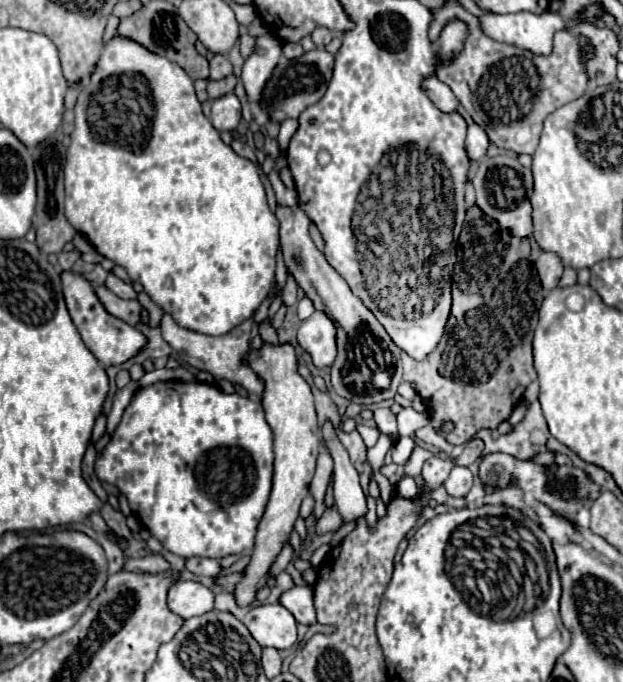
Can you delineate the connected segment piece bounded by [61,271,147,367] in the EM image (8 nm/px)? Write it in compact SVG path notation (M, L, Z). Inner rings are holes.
M63 271L61 283L63 283L63 295L67 301L69 315L75 323L85 347L99 359L99 363L103 363L105 367L121 365L121 363L129 361L131 357L135 357L137 353L141 353L141 349L147 345L147 337L139 329L131 327L129 323L113 317L111 313L105 313L105 307L101 305L101 301L97 301L97 293L95 293L95 287L91 281L87 281L79 273Z

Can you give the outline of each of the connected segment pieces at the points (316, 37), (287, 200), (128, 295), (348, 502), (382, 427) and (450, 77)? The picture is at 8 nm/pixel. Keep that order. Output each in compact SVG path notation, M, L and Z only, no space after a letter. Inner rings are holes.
M319 27L319 29L315 29L315 31L311 33L311 39L313 39L313 43L315 43L319 49L323 49L323 47L327 47L327 45L331 43L331 39L333 39L333 33L331 33L329 29L323 29L323 27Z
M275 165L273 167L273 173L269 173L267 177L269 177L269 183L271 183L271 187L273 187L273 191L275 191L275 197L277 197L277 203L279 205L297 205L297 193L293 191L293 189L287 189L283 183L281 183L281 179L279 179L279 169L283 169L285 165Z
M109 273L107 281L105 281L105 287L111 289L115 295L119 295L119 297L123 297L123 299L137 299L137 293L133 291L133 287L131 287L129 283L121 281L119 277L115 277L113 273Z
M327 419L323 423L323 441L333 457L333 497L343 523L357 521L367 515L367 497L359 485L359 473L351 465L345 447L339 443L333 423Z
M375 409L373 413L375 413L373 419L375 419L379 431L397 437L397 421L395 421L395 415L391 413L391 409Z
M447 1L441 9L433 11L435 19L429 27L429 39L437 41L441 29L449 21L465 21L469 37L463 49L453 57L441 61L441 53L435 55L437 77L451 87L465 111L481 125L489 139L501 147L515 153L533 155L539 145L539 135L543 121L549 113L557 111L561 105L579 99L587 89L587 73L581 61L581 47L577 37L569 31L557 31L553 41L553 53L549 57L533 55L531 51L517 49L507 43L497 43L481 33L475 15L467 13L459 3Z

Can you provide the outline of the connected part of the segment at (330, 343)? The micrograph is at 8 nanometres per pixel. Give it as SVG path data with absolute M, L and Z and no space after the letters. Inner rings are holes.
M315 311L301 323L297 341L311 355L315 367L329 367L337 359L337 327L325 311Z

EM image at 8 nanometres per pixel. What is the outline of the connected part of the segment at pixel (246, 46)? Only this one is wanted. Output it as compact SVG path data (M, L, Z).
M241 27L241 29L239 29L239 45L241 45L241 55L243 55L243 57L249 57L249 53L253 51L255 39L249 35L247 27Z

